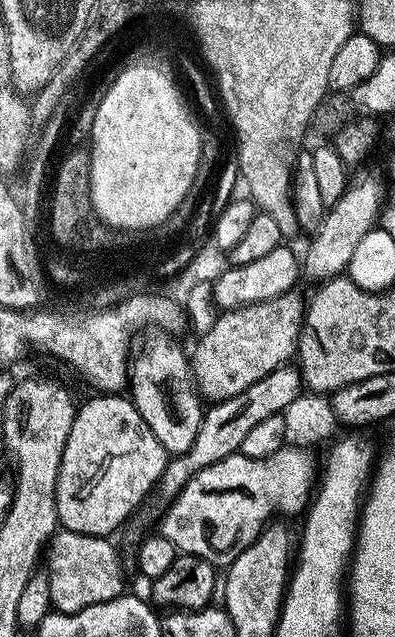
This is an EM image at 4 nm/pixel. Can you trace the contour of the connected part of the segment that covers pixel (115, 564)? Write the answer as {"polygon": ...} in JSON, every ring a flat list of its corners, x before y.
{"polygon":[[57,531,46,552,46,579,55,611,78,614,95,604,105,604,125,595,124,564,111,539]]}

